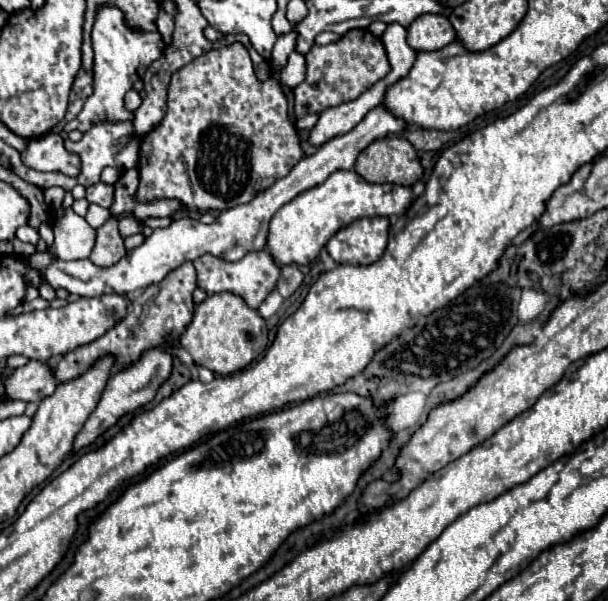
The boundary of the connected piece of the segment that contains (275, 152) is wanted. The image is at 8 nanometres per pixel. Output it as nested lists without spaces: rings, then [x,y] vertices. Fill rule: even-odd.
[[[231,44],[219,50],[211,50],[201,58],[195,58],[191,64],[183,66],[181,70],[177,70],[171,76],[169,82],[169,94],[167,94],[167,116],[161,120],[159,126],[155,126],[147,136],[141,138],[141,156],[139,156],[139,188],[135,198],[139,202],[151,202],[157,198],[175,198],[179,202],[183,202],[185,208],[189,210],[227,210],[233,208],[237,204],[245,204],[251,202],[259,192],[267,190],[271,184],[275,184],[279,178],[287,176],[291,172],[291,168],[303,158],[303,150],[299,144],[299,136],[297,136],[297,128],[295,124],[289,120],[289,112],[287,112],[287,98],[283,96],[281,84],[277,78],[269,78],[265,82],[259,82],[255,72],[253,72],[253,64],[251,58],[247,54],[247,50],[241,44]]]

